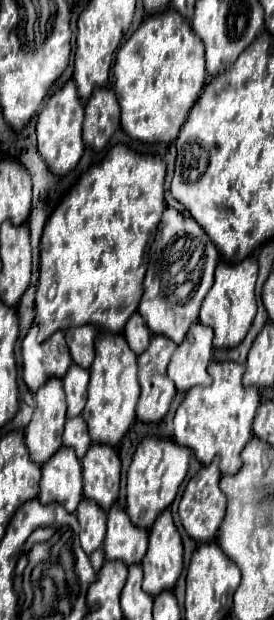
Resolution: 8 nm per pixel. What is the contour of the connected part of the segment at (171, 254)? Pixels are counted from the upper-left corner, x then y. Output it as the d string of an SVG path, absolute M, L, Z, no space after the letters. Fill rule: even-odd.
M174 208L164 210L164 216L158 224L156 240L150 246L148 272L144 276L144 296L138 306L138 312L144 318L144 322L148 324L148 328L152 330L152 334L162 334L162 336L174 340L176 344L180 344L184 340L190 324L198 320L200 302L204 300L206 292L210 290L210 286L214 282L214 268L218 264L218 258L220 256L218 256L216 246L212 246L212 240L208 238L208 234L204 234L204 228L196 220L192 220L192 216L186 216ZM198 264L200 264L200 278L198 278L196 288L188 296L188 300L184 304L172 302L170 290L184 284L188 280L190 272Z

